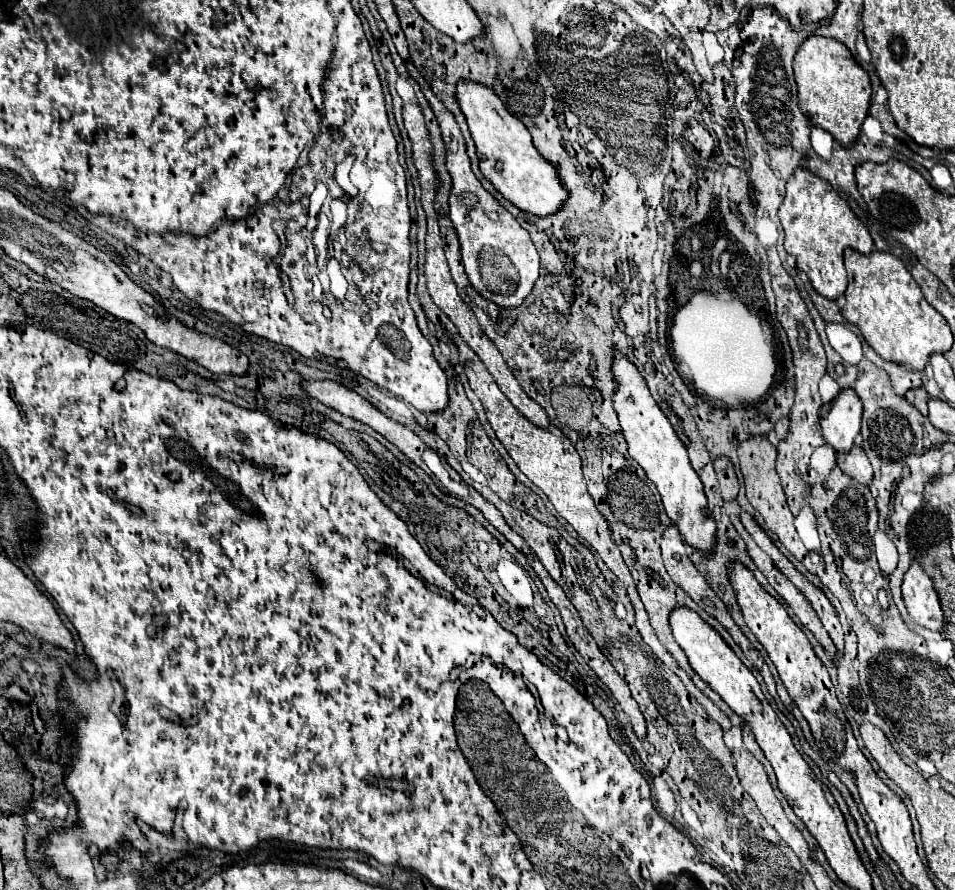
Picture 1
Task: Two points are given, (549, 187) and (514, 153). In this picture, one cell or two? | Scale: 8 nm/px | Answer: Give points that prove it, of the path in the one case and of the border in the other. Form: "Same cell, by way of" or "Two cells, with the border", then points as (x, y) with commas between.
Same cell, by way of (533, 169)

